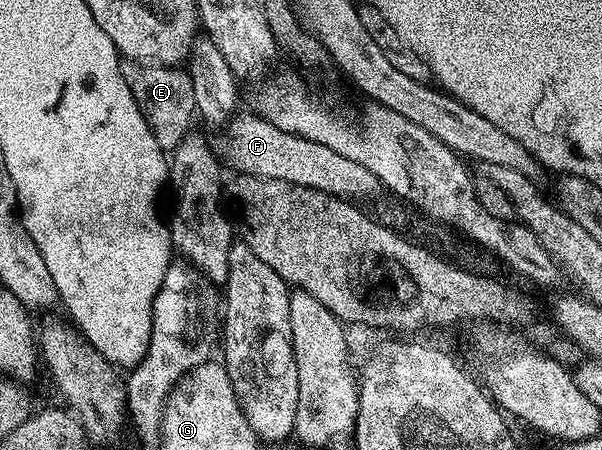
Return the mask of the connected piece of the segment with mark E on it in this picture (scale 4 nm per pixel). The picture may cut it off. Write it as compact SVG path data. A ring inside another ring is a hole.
M125 60L121 64L121 74L127 80L127 88L131 88L131 96L135 96L153 135L159 140L161 149L172 152L194 129L193 118L198 113L188 69Z

